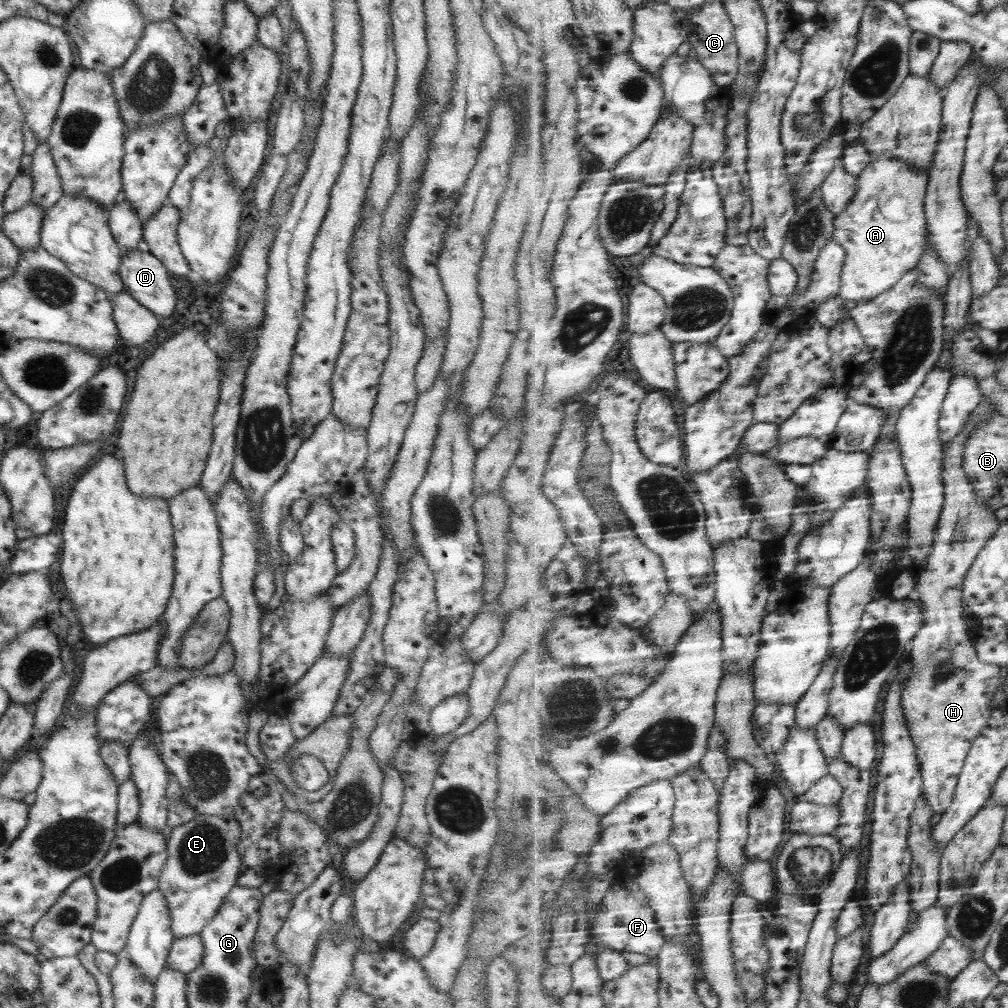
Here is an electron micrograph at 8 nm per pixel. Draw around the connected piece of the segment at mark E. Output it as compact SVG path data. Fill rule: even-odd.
M233 813L196 814L190 821L174 826L170 832L166 846L168 858L156 890L162 892L168 902L175 940L199 934L215 918L230 890L237 886L242 866L238 853L240 834L242 829Z

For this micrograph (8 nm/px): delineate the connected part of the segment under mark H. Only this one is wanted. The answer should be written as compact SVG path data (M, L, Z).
M985 398L982 405L972 414L966 427L949 443L945 450L944 460L944 483L946 488L946 504L942 511L942 519L938 523L935 544L928 557L928 568L922 573L920 581L917 581L916 595L918 600L926 603L924 610L924 626L919 630L910 644L908 661L915 666L915 676L909 683L909 688L903 694L902 704L909 721L909 730L917 746L917 755L920 760L921 770L924 777L924 792L921 802L934 807L934 811L944 814L951 808L955 801L956 791L963 773L964 765L967 764L968 755L971 753L975 740L984 732L992 714L995 712L994 702L999 693L1001 683L1004 682L1004 667L1000 664L986 663L979 656L971 630L966 627L964 617L963 600L965 582L968 574L983 553L984 548L999 533L1000 520L996 516L996 509L988 503L980 501L978 489L967 472L967 447L973 435L979 430L984 421L992 421L999 416L1001 411L992 398Z

